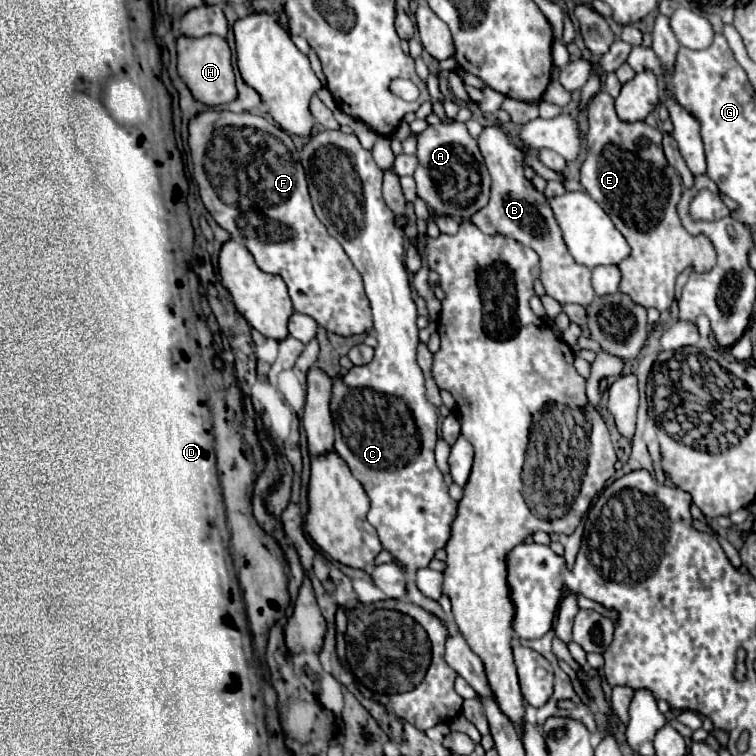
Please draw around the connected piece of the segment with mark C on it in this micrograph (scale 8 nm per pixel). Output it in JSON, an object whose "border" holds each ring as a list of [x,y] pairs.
{"border":[[[321,130],[317,132],[315,136],[309,138],[309,142],[303,146],[301,150],[301,164],[305,168],[305,174],[307,174],[307,182],[309,182],[309,194],[311,194],[311,200],[313,200],[313,208],[315,208],[315,214],[317,218],[325,224],[325,228],[329,230],[329,234],[343,246],[345,254],[351,258],[353,266],[359,270],[359,274],[363,276],[363,284],[365,284],[365,292],[367,292],[367,298],[369,302],[373,304],[373,322],[375,322],[375,336],[379,340],[379,346],[375,348],[375,358],[365,364],[365,366],[353,366],[345,376],[341,378],[335,378],[333,380],[333,394],[331,394],[331,416],[333,416],[333,424],[335,424],[335,452],[347,462],[347,466],[351,468],[351,474],[363,484],[369,500],[371,500],[371,510],[367,514],[367,520],[373,524],[373,528],[377,530],[379,534],[379,540],[383,544],[385,550],[389,550],[393,554],[393,558],[397,562],[401,562],[401,566],[407,570],[407,574],[415,574],[417,568],[425,568],[433,556],[435,556],[435,550],[439,548],[445,548],[445,542],[449,540],[449,530],[451,530],[451,522],[455,518],[455,512],[457,512],[457,502],[449,496],[447,492],[447,484],[443,480],[443,474],[439,472],[437,464],[435,464],[435,442],[437,442],[437,408],[427,400],[425,396],[425,378],[423,378],[423,372],[417,364],[417,344],[419,344],[419,338],[417,338],[417,310],[415,310],[415,302],[411,298],[411,286],[409,286],[409,274],[407,274],[407,268],[403,264],[403,256],[405,256],[405,250],[403,250],[403,228],[395,224],[395,214],[387,208],[383,196],[381,196],[381,178],[383,178],[383,172],[377,168],[377,164],[373,162],[373,156],[371,152],[367,152],[361,144],[359,144],[359,138],[353,136],[353,134],[343,134],[341,130]]]}

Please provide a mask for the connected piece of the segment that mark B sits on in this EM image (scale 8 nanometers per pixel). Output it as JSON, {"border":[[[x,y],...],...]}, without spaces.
{"border":[[[497,126],[483,128],[483,134],[479,136],[479,148],[489,168],[493,186],[491,186],[489,204],[471,218],[473,224],[485,234],[501,234],[521,242],[523,246],[533,248],[539,254],[539,264],[541,264],[539,278],[545,286],[545,292],[551,298],[555,298],[559,304],[569,304],[569,302],[581,306],[591,304],[595,296],[591,286],[591,270],[583,268],[583,264],[577,264],[573,256],[567,252],[567,246],[561,238],[561,230],[555,222],[551,206],[547,204],[547,198],[539,194],[535,186],[523,176],[521,150],[515,148]]]}

